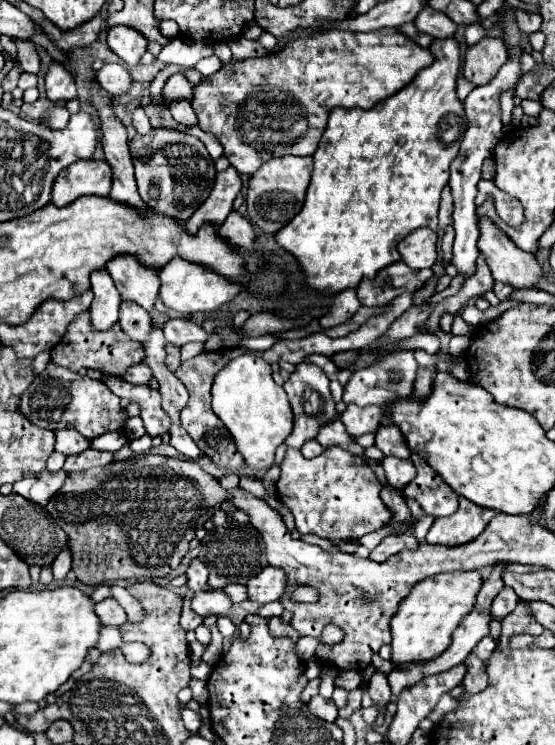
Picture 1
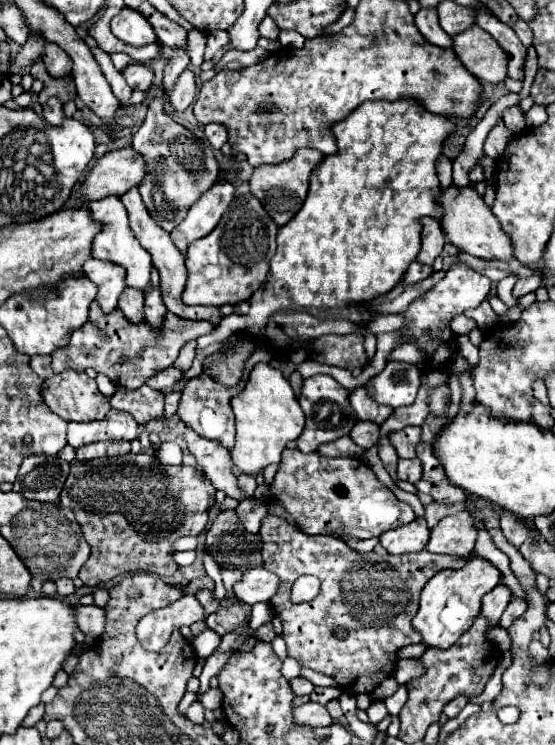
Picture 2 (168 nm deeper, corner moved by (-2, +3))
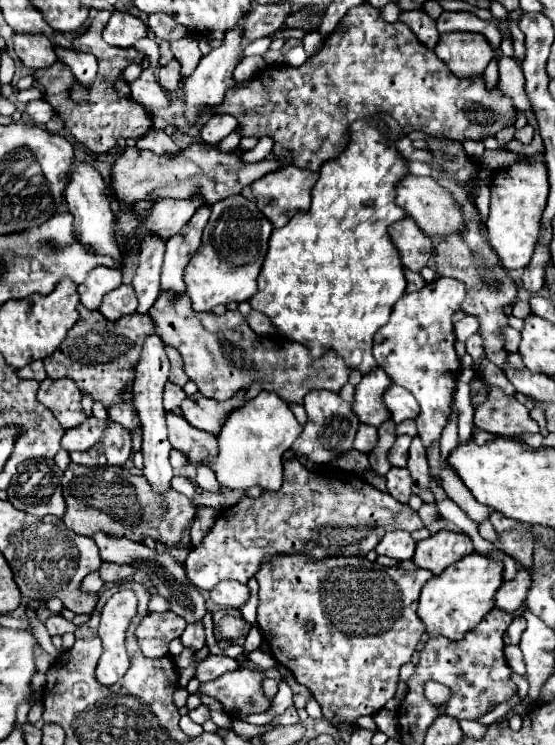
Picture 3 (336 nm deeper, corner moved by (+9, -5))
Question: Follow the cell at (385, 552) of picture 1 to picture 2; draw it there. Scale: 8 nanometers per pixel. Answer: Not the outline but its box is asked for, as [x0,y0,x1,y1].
[379,519,429,555]

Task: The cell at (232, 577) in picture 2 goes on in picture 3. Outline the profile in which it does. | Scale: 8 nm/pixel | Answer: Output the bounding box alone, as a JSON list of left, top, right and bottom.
[186,459,422,589]

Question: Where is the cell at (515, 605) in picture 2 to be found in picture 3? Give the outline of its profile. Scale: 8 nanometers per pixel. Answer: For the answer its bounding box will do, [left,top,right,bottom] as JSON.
[504,617,526,645]

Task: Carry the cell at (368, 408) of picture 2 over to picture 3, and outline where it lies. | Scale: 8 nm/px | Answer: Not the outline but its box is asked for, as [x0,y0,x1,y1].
[352,367,390,427]

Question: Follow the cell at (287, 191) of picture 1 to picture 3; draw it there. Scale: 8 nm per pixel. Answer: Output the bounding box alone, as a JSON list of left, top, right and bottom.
[242,165,318,227]

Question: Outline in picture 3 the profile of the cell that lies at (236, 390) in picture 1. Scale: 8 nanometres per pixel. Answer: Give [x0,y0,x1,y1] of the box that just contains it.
[212,391,302,489]

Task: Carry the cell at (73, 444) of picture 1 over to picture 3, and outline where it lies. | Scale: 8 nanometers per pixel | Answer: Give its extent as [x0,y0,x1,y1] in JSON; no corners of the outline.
[62,417,106,453]

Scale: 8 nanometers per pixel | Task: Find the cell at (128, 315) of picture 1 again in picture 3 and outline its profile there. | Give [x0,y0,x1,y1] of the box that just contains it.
[100,285,138,321]

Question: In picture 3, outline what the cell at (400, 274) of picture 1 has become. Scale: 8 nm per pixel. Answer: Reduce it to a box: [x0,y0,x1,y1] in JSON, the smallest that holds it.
[406,269,426,293]

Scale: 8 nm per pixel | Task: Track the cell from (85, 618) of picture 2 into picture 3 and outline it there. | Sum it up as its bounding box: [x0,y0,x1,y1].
[44,613,76,635]

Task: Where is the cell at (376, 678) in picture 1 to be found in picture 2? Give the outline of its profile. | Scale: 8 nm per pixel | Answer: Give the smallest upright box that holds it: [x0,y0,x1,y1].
[367,701,389,727]

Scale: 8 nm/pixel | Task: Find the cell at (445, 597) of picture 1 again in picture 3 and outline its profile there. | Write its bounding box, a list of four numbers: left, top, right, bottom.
[418,553,502,641]

